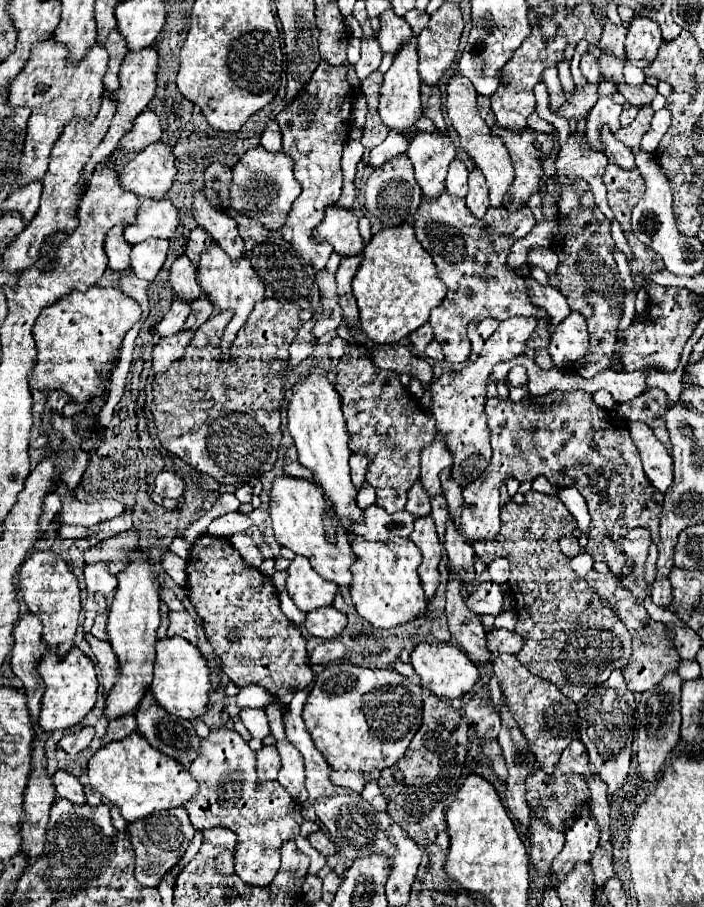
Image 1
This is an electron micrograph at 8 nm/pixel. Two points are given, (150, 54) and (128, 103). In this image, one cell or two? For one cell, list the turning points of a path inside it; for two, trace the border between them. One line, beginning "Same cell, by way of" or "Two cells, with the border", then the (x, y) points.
Same cell, by way of (138, 75)

